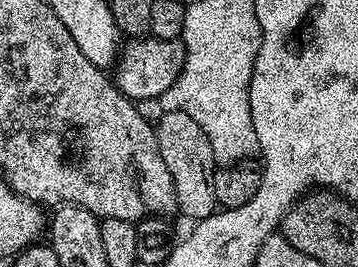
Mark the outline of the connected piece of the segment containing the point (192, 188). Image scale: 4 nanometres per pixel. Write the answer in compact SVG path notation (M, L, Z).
M166 111L160 116L161 120L156 120L155 126L157 128L157 140L159 141L159 149L163 153L163 161L167 161L167 170L171 173L171 181L175 181L175 197L177 198L177 210L183 216L186 215L189 221L200 221L206 219L208 215L214 214L218 210L219 204L215 197L215 177L219 170L217 158L213 155L211 149L211 141L207 141L207 133L203 133L203 129L199 129L199 125L195 125L195 121L191 121L191 117L187 117L187 113L182 111Z

